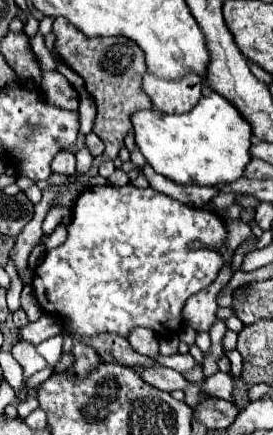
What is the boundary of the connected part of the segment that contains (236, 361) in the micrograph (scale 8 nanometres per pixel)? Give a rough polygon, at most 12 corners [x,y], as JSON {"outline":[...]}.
{"outline":[[234,349],[224,353],[231,362],[231,374],[240,377],[243,360]]}

